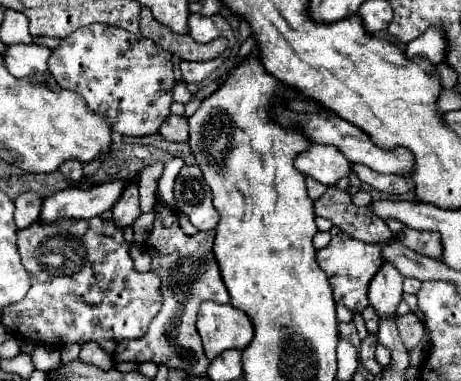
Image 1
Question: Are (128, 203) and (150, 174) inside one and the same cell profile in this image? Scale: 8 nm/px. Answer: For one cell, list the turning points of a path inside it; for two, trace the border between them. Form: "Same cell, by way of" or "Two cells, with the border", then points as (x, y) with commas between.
Two cells, with the border (136, 182), (139, 188), (139, 203), (143, 214)

